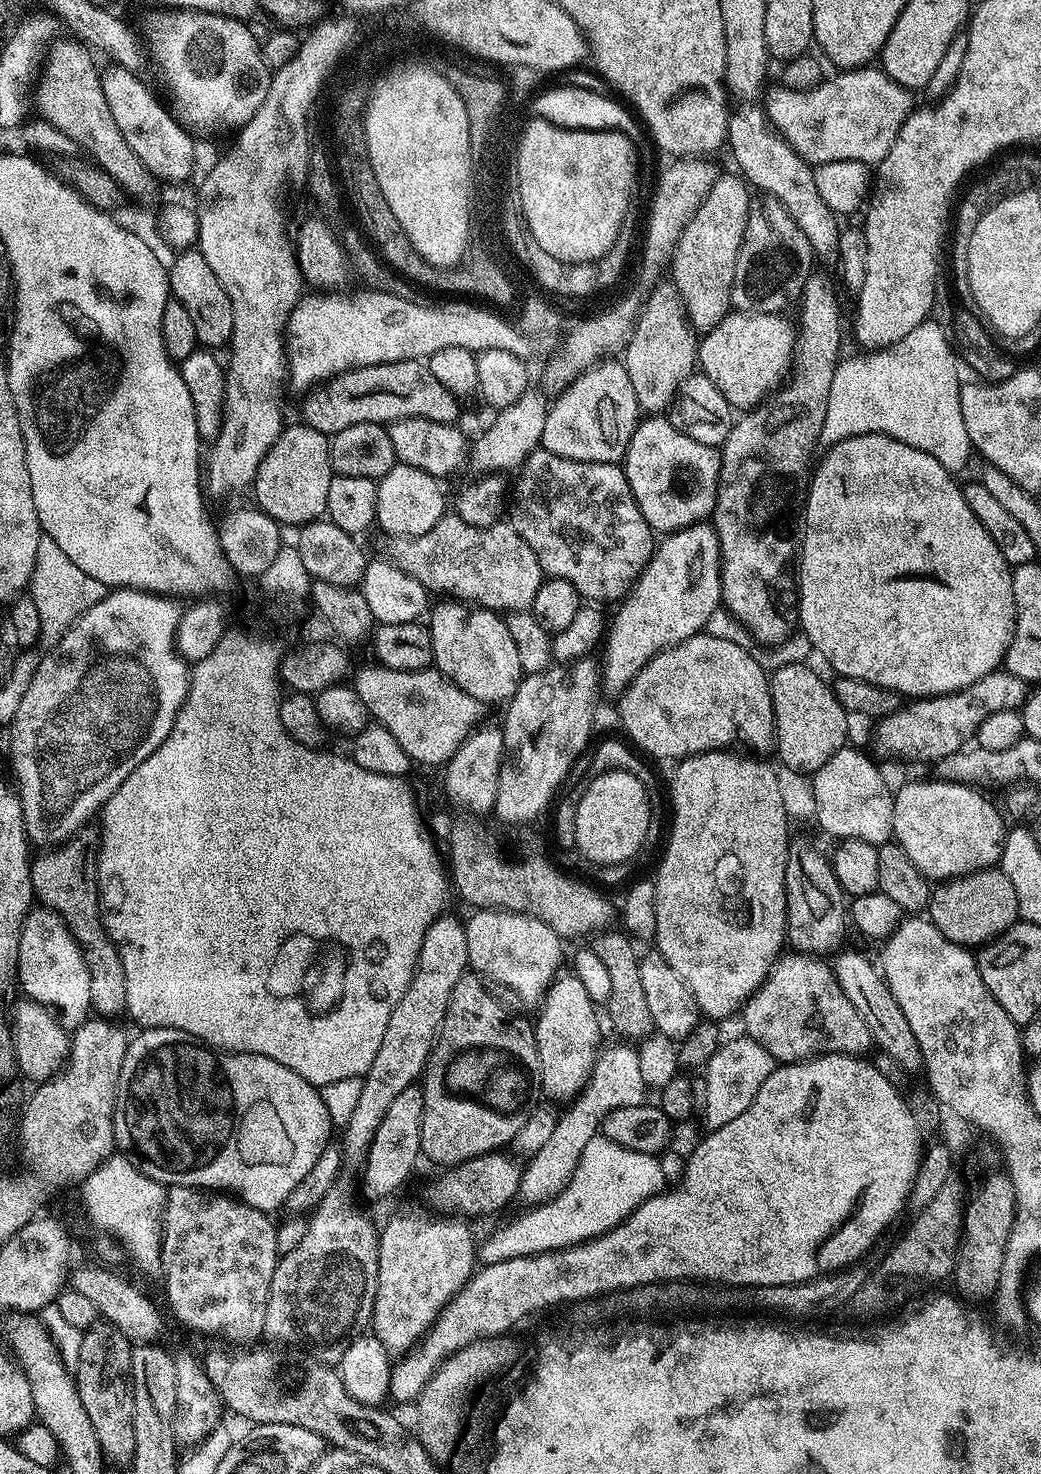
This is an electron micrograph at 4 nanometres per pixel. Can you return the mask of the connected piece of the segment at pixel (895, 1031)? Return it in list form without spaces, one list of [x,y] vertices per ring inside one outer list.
[[[840,950],[835,953],[830,967],[836,976],[838,986],[842,986],[842,994],[850,998],[854,1010],[862,1014],[862,1022],[866,1030],[872,1036],[872,1043],[878,1049],[881,1048],[896,1064],[901,1064],[908,1072],[919,1073],[924,1066],[924,1059],[918,1050],[918,1040],[914,1038],[914,1032],[910,1030],[910,1022],[906,1022],[906,1014],[902,1014],[902,1006],[890,994],[890,986],[884,981],[884,974],[879,967],[868,956],[860,952],[844,952]]]

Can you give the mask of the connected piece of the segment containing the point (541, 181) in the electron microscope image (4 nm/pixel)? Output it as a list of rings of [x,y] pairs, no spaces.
[[[539,118],[529,119],[525,136],[518,178],[522,210],[538,245],[568,264],[597,262],[614,246],[626,216],[627,203],[634,197],[632,185],[636,182],[636,152],[628,141],[631,139],[615,130],[559,128]]]

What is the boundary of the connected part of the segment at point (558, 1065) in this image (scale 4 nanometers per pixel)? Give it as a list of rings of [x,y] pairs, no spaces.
[[[560,974],[548,985],[539,1008],[540,1017],[534,1020],[540,1063],[538,1084],[543,1091],[545,1088],[554,1096],[552,1098],[555,1101],[568,1102],[579,1096],[584,1083],[590,1078],[592,1067],[596,1065],[598,1049],[601,1047],[600,1020],[596,1017],[598,1006],[590,994],[586,994],[585,987],[575,974]]]

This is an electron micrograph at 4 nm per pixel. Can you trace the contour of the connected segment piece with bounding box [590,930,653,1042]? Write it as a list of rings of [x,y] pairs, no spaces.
[[[601,931],[593,935],[590,946],[594,954],[598,954],[598,959],[606,965],[606,971],[610,974],[610,998],[606,1005],[608,1020],[616,1027],[617,1037],[628,1042],[637,1042],[643,1038],[647,1032],[653,1031],[650,1009],[646,1003],[646,994],[642,987],[642,977],[638,971],[640,956],[636,952],[637,945],[623,931],[608,932]]]

